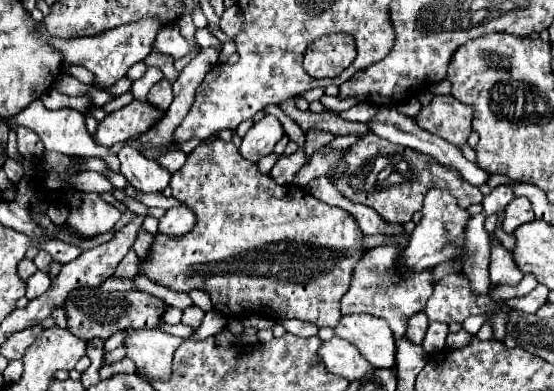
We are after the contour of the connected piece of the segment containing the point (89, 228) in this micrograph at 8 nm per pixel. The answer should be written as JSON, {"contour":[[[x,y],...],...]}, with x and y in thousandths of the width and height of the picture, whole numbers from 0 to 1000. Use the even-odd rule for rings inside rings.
{"contour":[[[148,494],[144,524],[126,535],[119,575],[148,606],[173,606],[206,586],[217,560],[217,535],[195,524],[177,494]]]}

